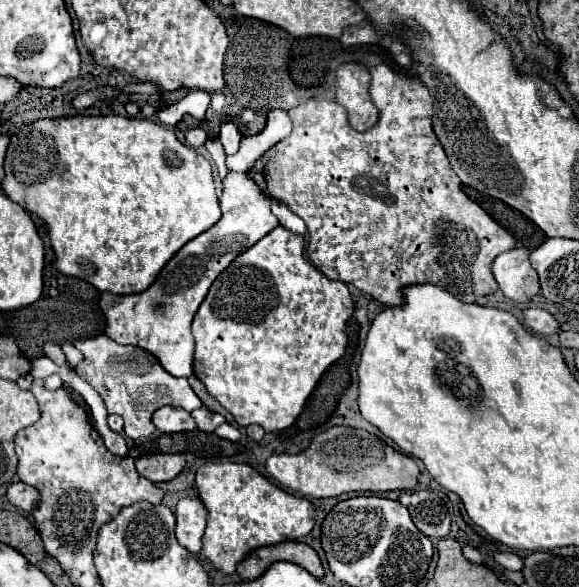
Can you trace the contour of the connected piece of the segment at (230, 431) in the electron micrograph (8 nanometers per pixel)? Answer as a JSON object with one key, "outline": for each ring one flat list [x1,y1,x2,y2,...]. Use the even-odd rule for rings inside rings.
{"outline":[[223,422,221,426,215,428,215,434,219,438,225,438,225,440,231,440,231,442,237,442,239,440,239,430,235,426,231,426,229,422]]}

